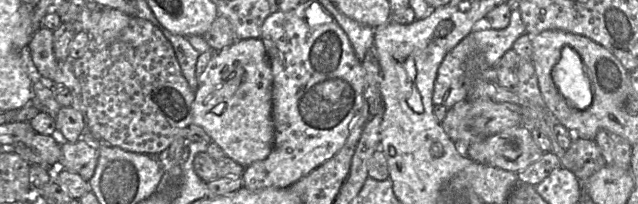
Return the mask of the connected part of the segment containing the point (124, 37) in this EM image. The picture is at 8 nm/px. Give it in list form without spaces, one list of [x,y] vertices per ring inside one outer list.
[[[134,16],[130,18],[130,23],[128,26],[120,31],[114,37],[114,39],[91,37],[89,43],[87,44],[85,53],[81,58],[73,61],[72,67],[74,75],[79,80],[81,85],[83,102],[86,107],[86,112],[84,115],[86,130],[91,133],[95,140],[109,144],[111,146],[119,147],[126,151],[149,155],[160,154],[170,146],[176,137],[184,137],[187,142],[206,142],[209,144],[212,141],[206,131],[202,127],[196,125],[193,121],[192,106],[195,100],[195,90],[190,87],[187,80],[183,76],[173,46],[160,31],[160,29],[149,21]]]

